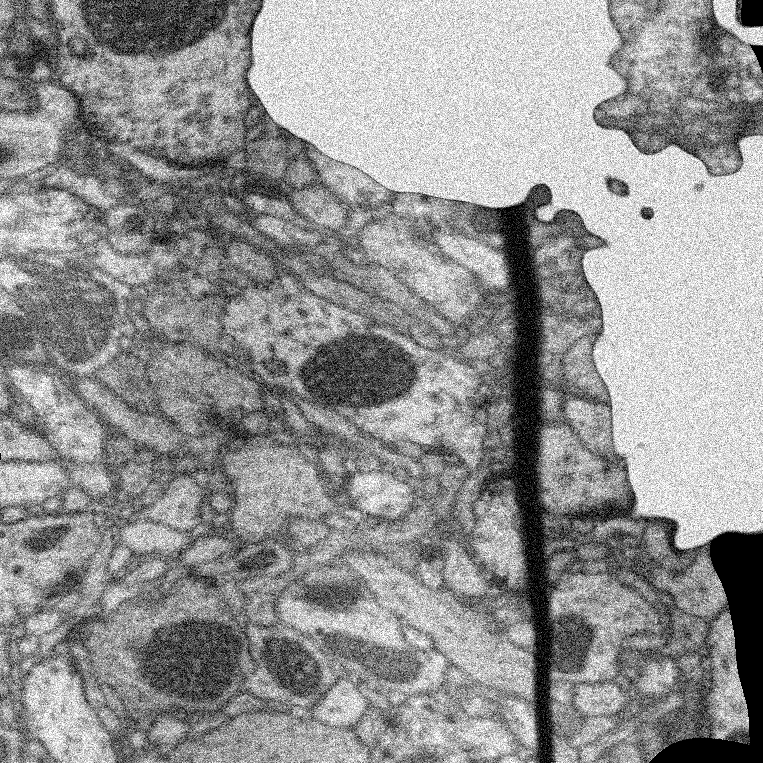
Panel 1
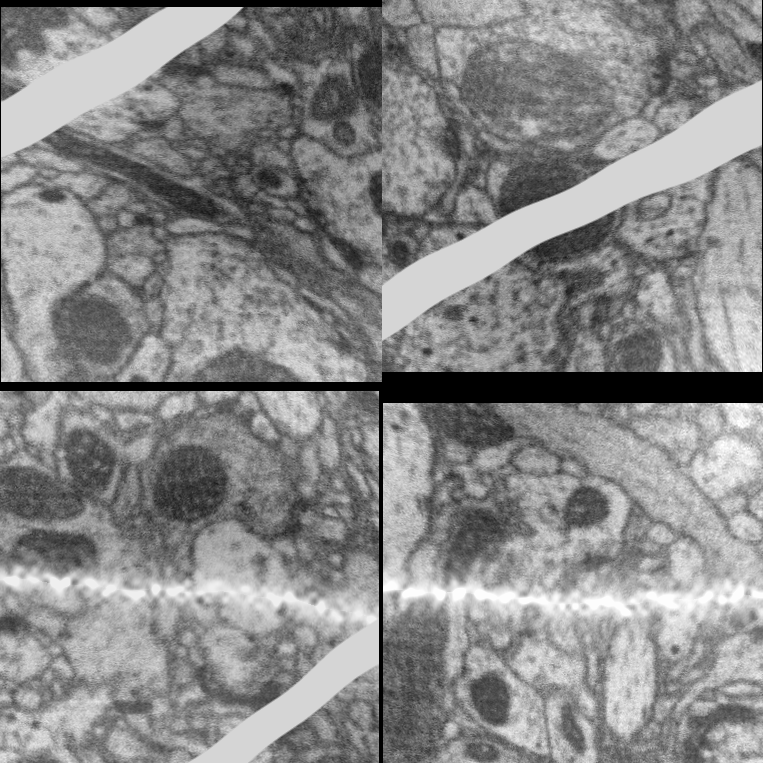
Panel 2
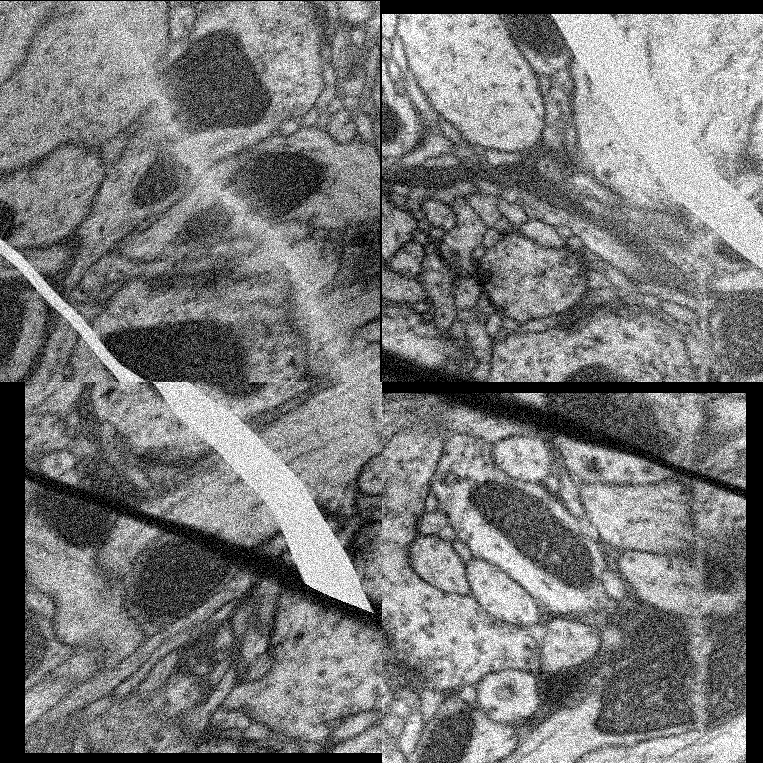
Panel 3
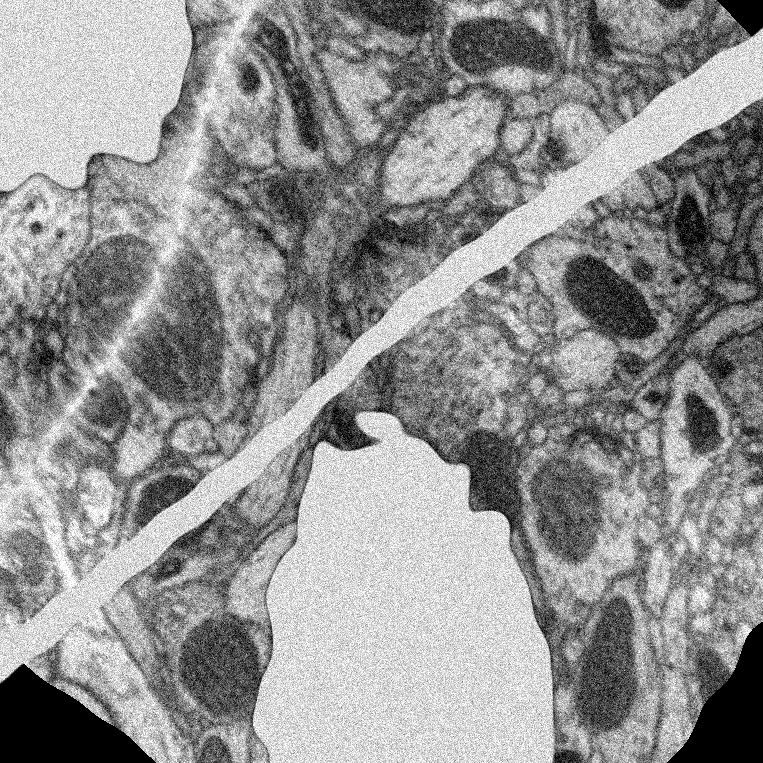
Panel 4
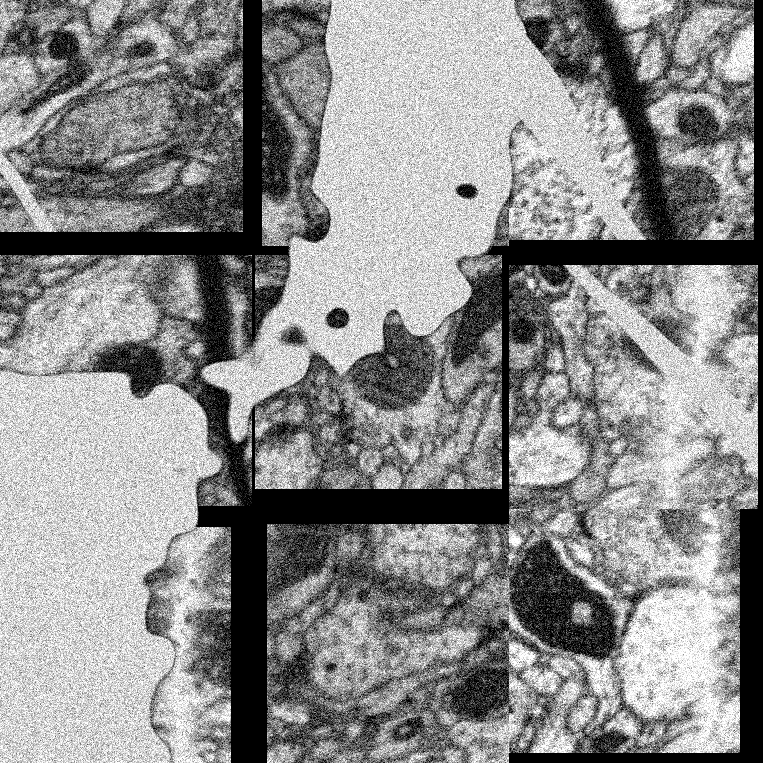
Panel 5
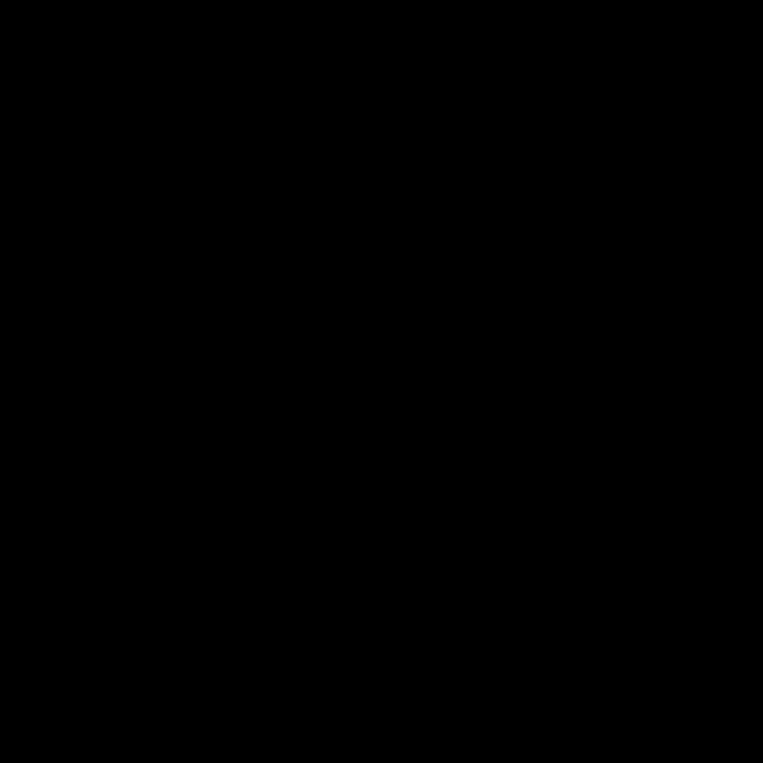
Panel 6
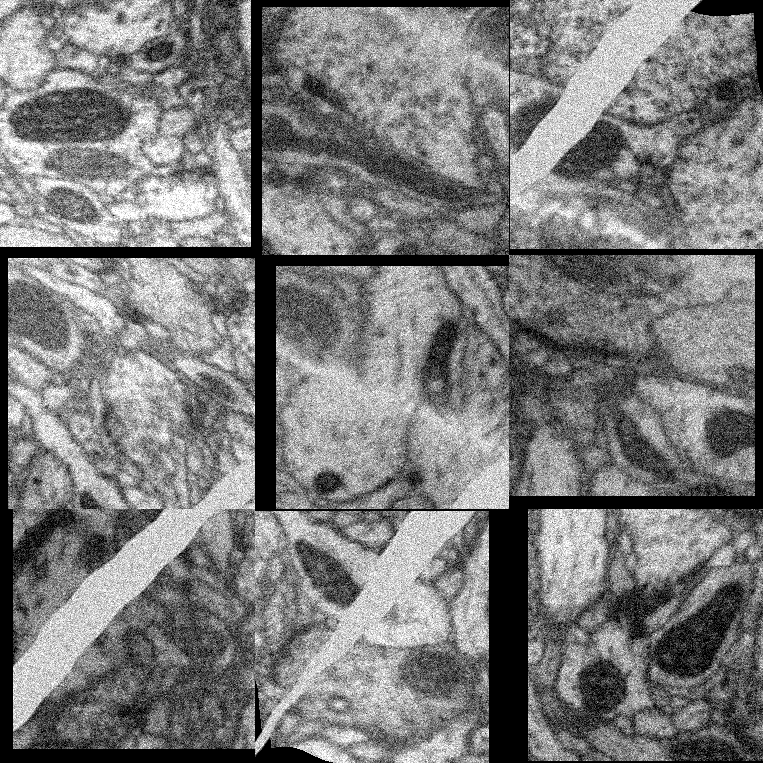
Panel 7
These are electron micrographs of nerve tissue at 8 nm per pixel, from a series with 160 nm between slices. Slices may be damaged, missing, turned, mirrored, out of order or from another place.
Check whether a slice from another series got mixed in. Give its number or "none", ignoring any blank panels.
3

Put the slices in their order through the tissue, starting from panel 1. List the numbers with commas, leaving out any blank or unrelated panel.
1, 2, 7, 4, 5

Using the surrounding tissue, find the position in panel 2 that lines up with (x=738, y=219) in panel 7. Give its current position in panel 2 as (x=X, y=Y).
(x=412, y=115)

